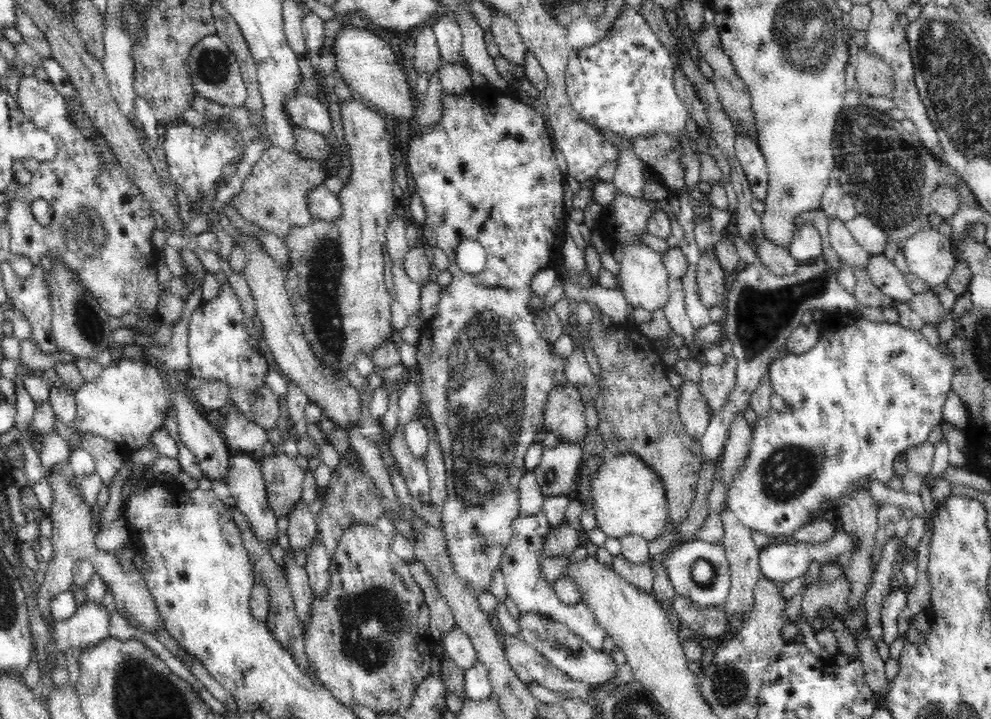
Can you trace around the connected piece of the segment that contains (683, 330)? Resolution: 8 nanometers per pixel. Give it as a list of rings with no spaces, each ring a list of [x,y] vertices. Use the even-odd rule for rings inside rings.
[[[671,279],[668,282],[668,294],[668,302],[662,308],[665,317],[670,323],[670,328],[684,338],[685,346],[688,349],[692,348],[696,344],[696,337],[694,337],[696,328],[686,312],[683,282]]]

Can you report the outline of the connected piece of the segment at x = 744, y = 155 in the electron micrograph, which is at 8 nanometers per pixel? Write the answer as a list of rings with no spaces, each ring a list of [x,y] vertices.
[[[736,123],[734,124],[735,130],[737,130],[736,157],[748,178],[755,199],[765,201],[768,193],[769,173],[762,150],[760,150],[759,145],[752,142],[752,137],[742,135],[740,128],[736,127]]]

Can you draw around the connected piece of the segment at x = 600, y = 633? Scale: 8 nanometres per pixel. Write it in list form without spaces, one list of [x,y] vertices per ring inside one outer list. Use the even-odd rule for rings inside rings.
[[[544,512],[533,515],[520,515],[512,526],[512,538],[505,548],[499,568],[505,576],[507,595],[516,603],[520,613],[537,614],[537,617],[549,618],[549,621],[564,625],[582,641],[598,652],[603,650],[605,631],[597,625],[596,618],[590,614],[586,605],[566,605],[556,594],[554,583],[548,582],[542,574],[540,558],[544,554],[544,540],[550,532],[550,523]]]

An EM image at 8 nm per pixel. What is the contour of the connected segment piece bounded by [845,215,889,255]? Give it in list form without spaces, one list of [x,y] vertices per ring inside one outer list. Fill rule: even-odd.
[[[859,215],[845,222],[846,228],[857,240],[857,243],[870,255],[883,254],[884,245],[889,240],[886,232],[876,226],[866,216]]]

